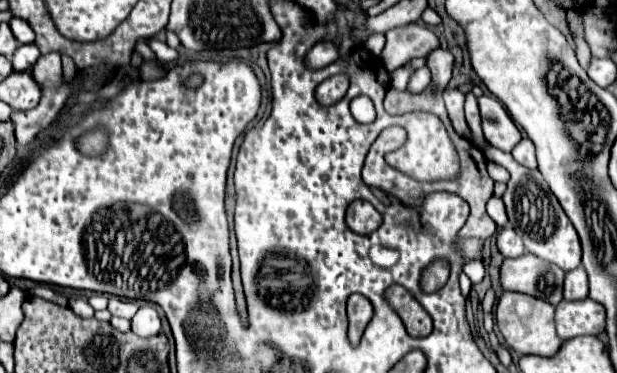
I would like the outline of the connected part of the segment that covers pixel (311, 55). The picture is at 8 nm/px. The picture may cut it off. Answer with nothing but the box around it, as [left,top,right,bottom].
[307,41,339,69]

